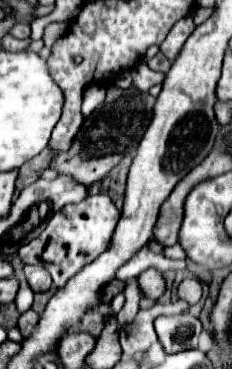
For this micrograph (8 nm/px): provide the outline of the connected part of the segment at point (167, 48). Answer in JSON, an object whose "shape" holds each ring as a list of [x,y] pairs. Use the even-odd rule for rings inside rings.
{"shape":[[[185,17],[185,19],[181,19],[179,23],[175,23],[173,29],[169,31],[165,43],[163,43],[159,49],[161,49],[161,53],[163,53],[171,63],[177,59],[181,47],[185,45],[185,41],[187,41],[187,37],[193,33],[193,29],[195,29],[193,19],[191,19],[191,17]]]}

